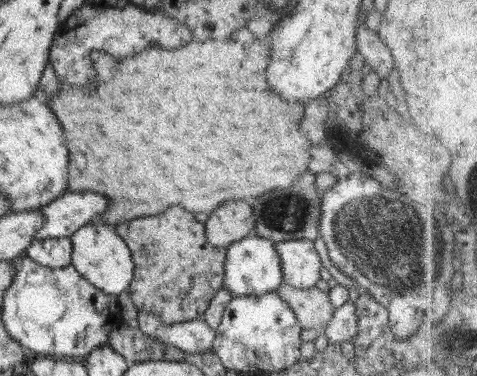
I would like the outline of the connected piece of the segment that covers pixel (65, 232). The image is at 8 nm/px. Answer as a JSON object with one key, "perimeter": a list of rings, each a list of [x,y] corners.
{"perimeter":[[[66,192],[61,197],[50,201],[41,211],[43,225],[34,235],[34,240],[48,240],[50,238],[71,238],[71,236],[84,225],[97,223],[99,216],[106,212],[106,197],[98,197],[96,193]]]}

